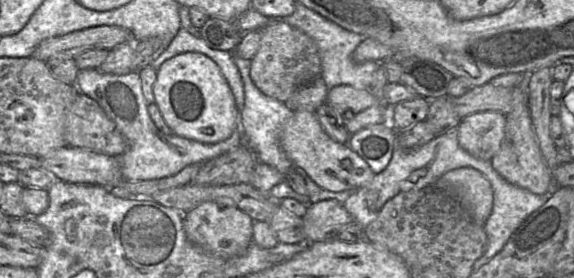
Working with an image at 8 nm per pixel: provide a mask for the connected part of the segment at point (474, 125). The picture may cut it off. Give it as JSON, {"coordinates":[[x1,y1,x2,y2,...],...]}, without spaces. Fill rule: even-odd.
{"coordinates":[[482,111,463,118,457,127,459,145,472,156,491,160,504,138,506,117,497,111]]}

